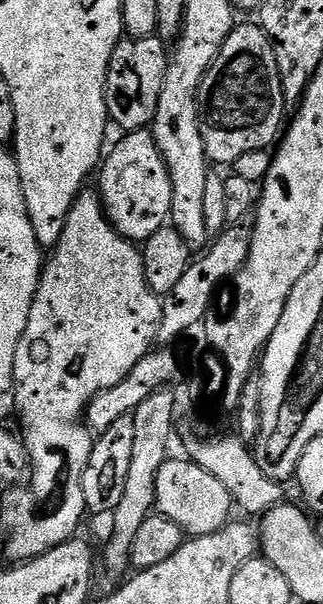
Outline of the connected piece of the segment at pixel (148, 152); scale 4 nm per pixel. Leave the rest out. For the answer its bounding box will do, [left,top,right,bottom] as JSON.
[96,128,172,243]

